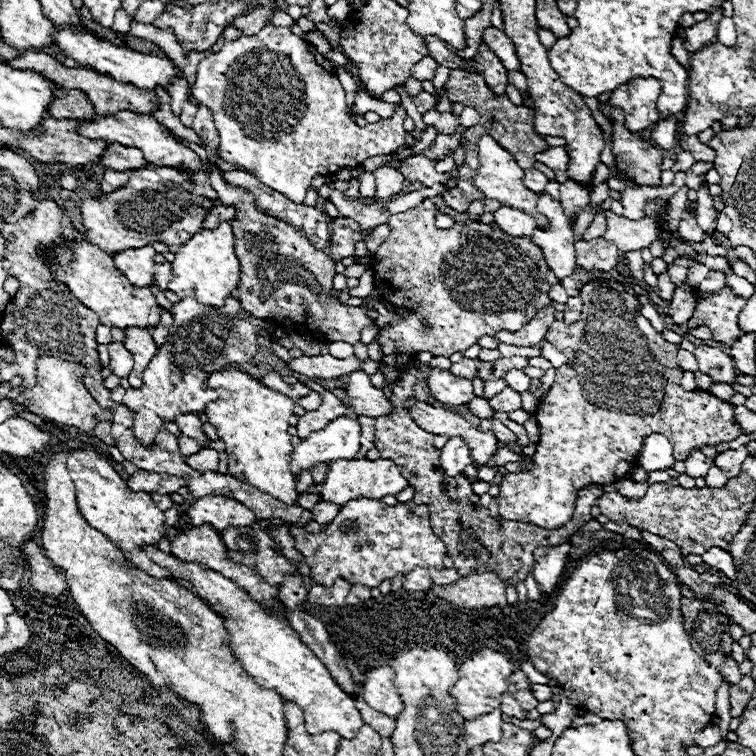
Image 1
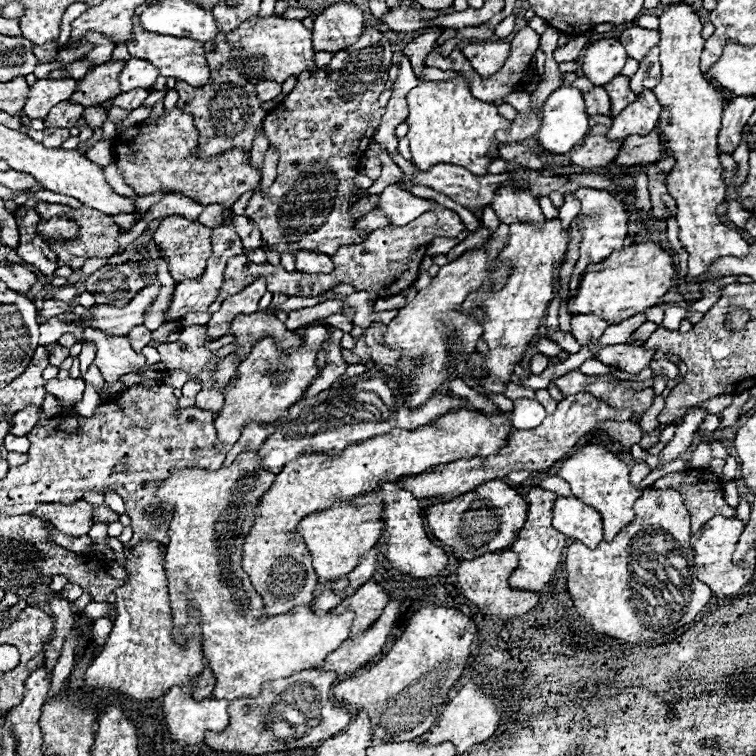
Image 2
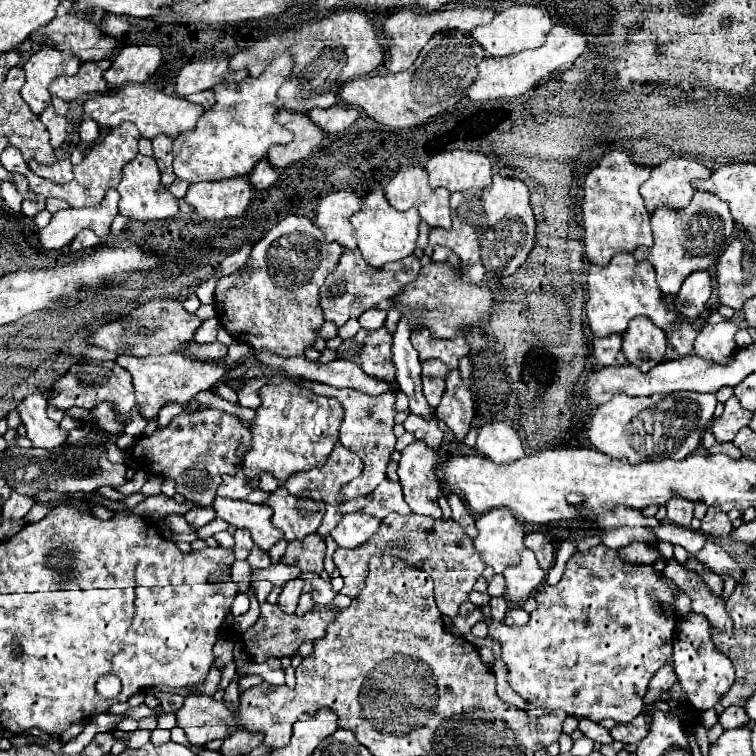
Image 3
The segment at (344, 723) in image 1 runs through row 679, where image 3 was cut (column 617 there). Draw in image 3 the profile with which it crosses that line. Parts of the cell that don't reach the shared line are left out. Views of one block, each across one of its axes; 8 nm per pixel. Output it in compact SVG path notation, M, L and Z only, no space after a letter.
M630 252L616 254L606 266L592 264L586 278L586 286L586 316L594 336L608 336L612 332L624 334L628 322L634 316L648 316L662 330L668 330L678 324L678 312L672 306L662 304L662 292L656 284L656 272L652 264L648 260L636 260L636 256Z

